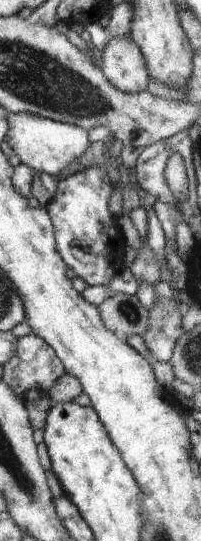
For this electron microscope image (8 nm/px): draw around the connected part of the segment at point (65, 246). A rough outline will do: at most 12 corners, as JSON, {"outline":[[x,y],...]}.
{"outline":[[92,165],[44,207],[57,251],[84,285],[123,265],[114,190]]}

